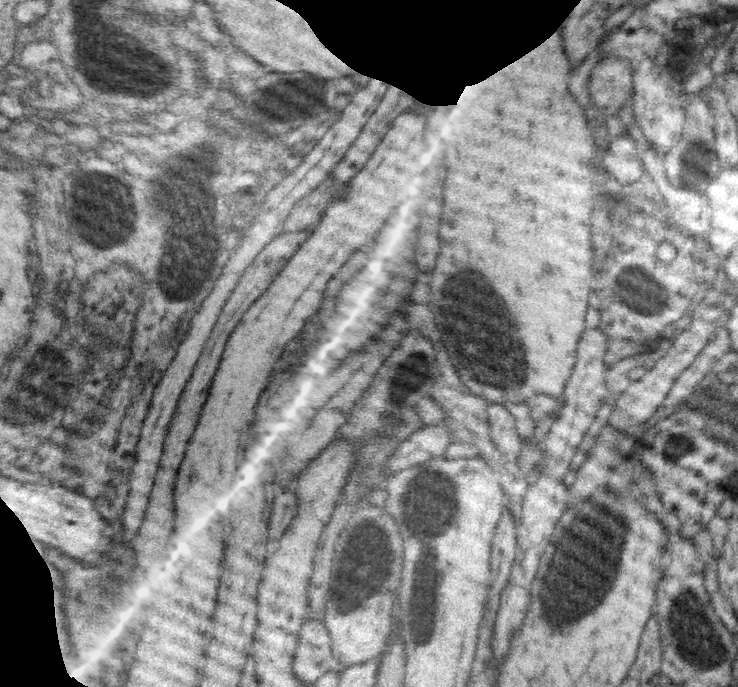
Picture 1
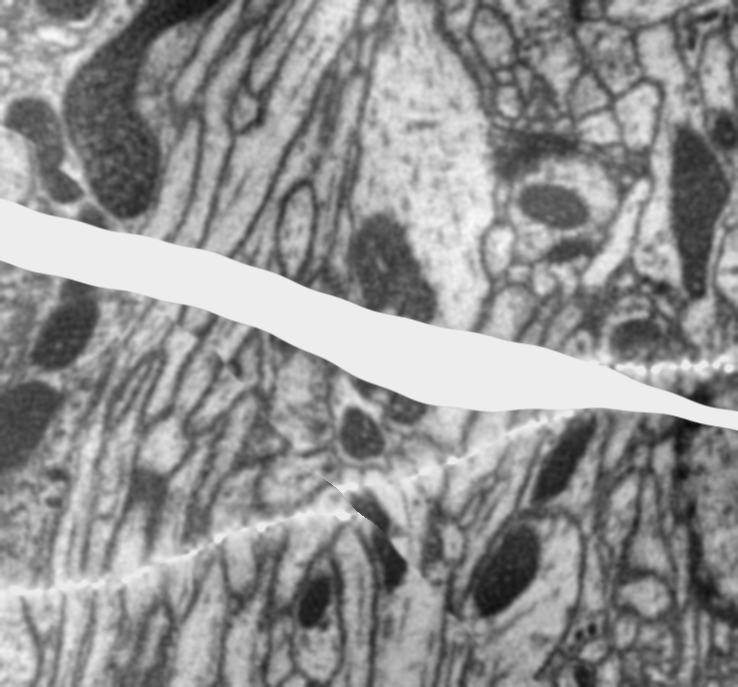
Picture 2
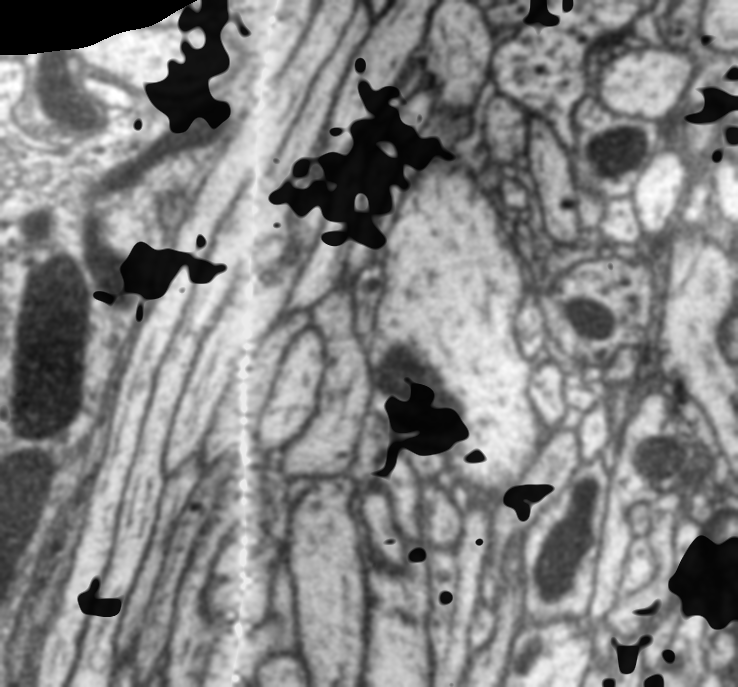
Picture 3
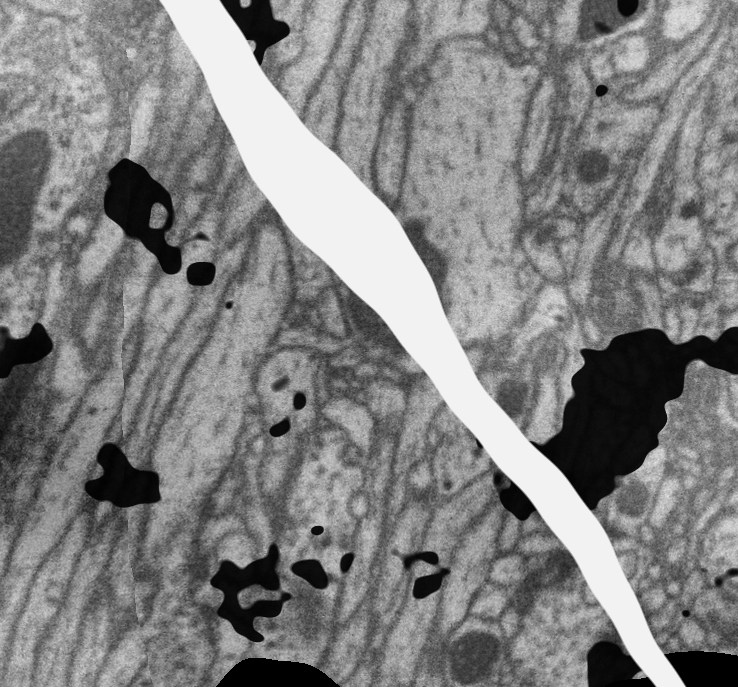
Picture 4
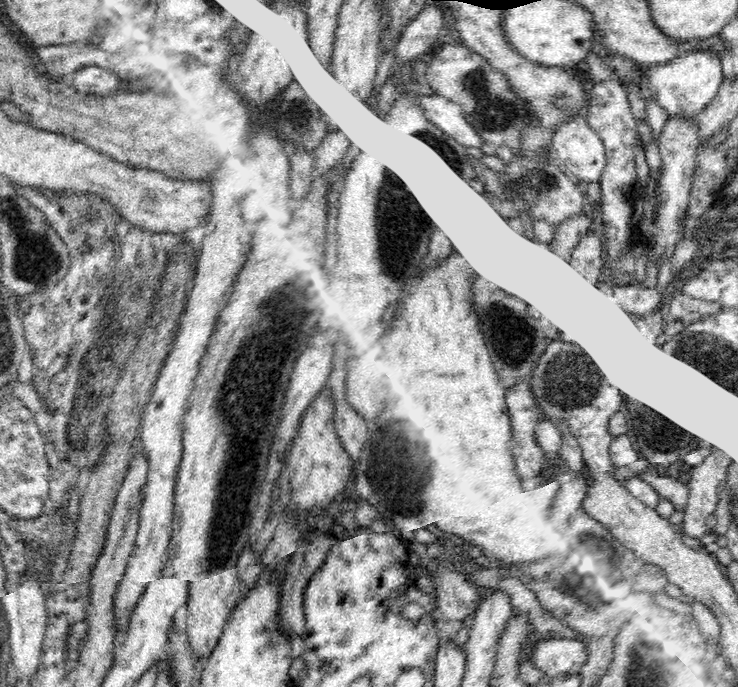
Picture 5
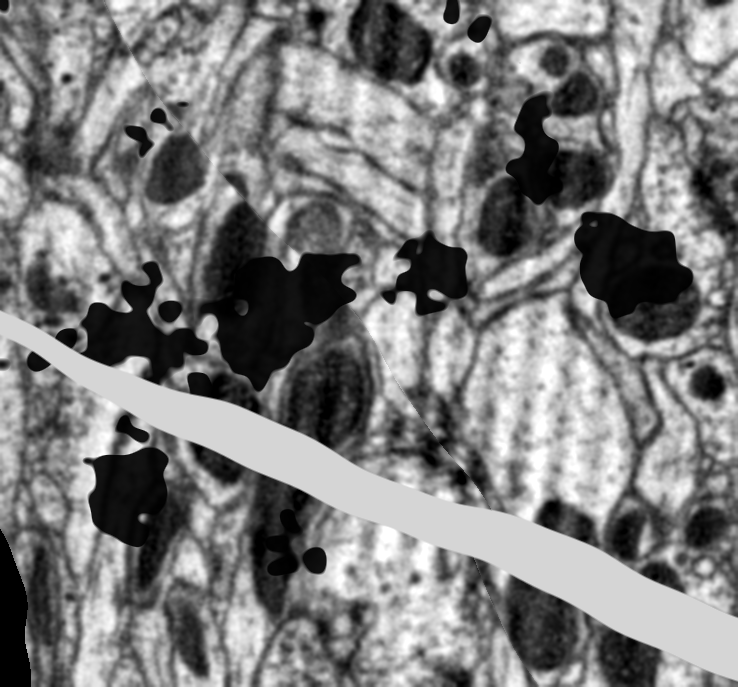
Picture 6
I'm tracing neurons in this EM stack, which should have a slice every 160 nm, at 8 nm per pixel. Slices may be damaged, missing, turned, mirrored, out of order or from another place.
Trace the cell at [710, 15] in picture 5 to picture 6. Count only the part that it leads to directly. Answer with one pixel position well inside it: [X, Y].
[715, 12]

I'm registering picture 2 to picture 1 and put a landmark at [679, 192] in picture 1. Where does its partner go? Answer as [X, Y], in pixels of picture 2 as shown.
[581, 117]

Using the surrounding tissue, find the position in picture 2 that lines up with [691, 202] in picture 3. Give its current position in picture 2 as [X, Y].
[680, 105]

